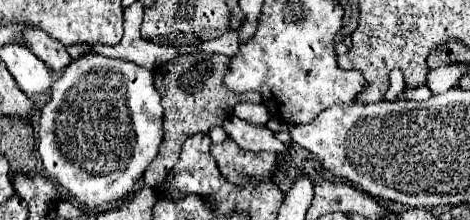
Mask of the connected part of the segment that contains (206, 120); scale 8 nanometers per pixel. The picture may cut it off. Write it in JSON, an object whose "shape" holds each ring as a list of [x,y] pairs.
{"shape":[[[191,54],[177,56],[175,60],[155,68],[155,88],[161,94],[161,104],[165,108],[163,116],[163,142],[159,154],[149,164],[143,174],[145,184],[159,186],[165,182],[169,170],[179,160],[183,142],[193,134],[207,134],[211,126],[221,126],[229,116],[233,116],[233,106],[239,102],[261,102],[261,94],[233,94],[223,86],[223,76],[229,68],[229,56],[223,54]]]}

